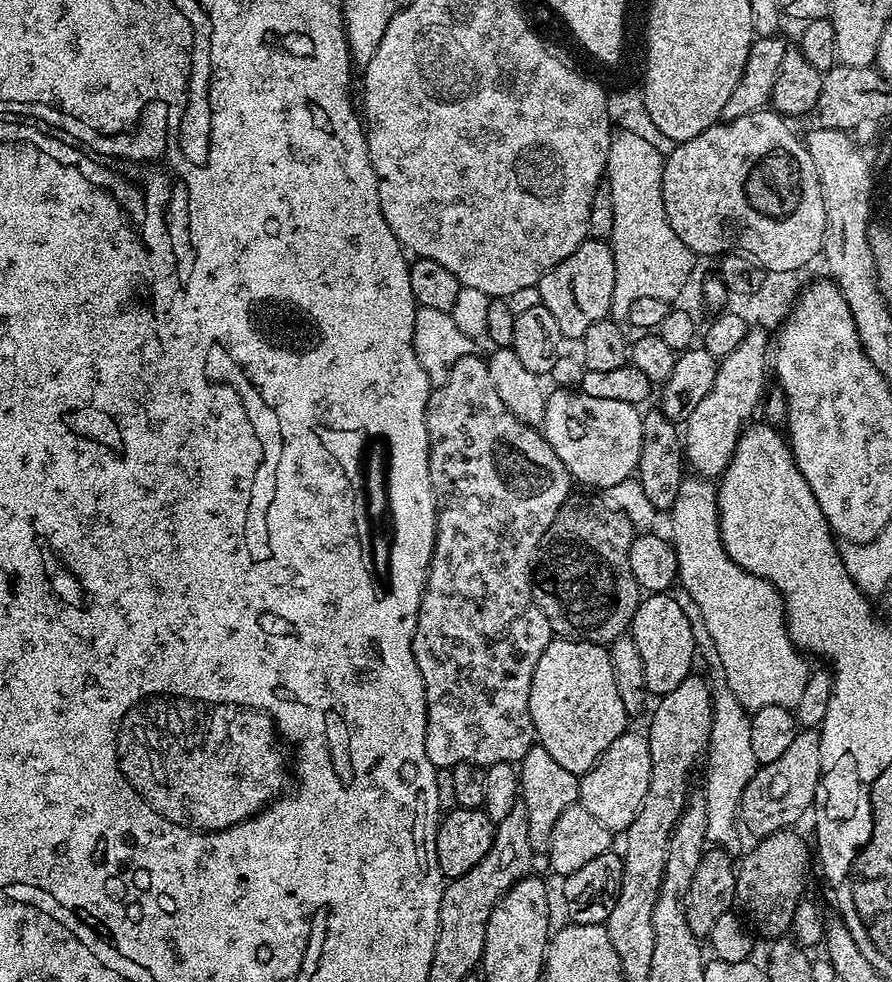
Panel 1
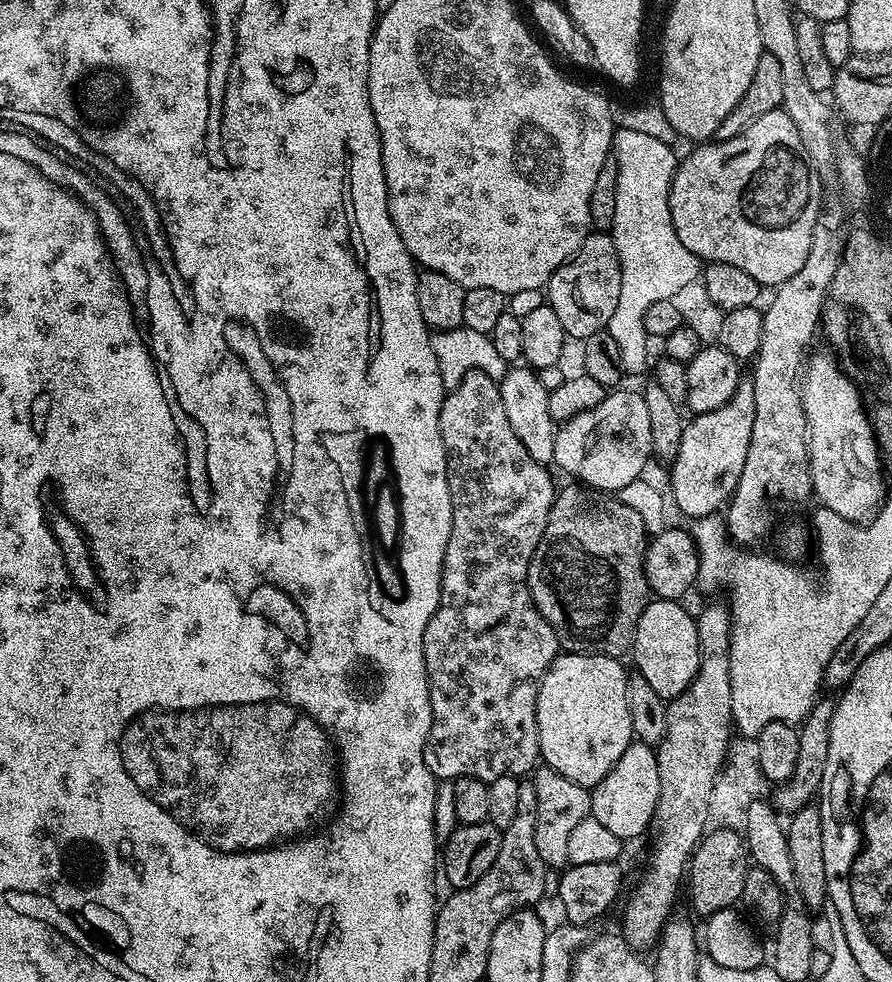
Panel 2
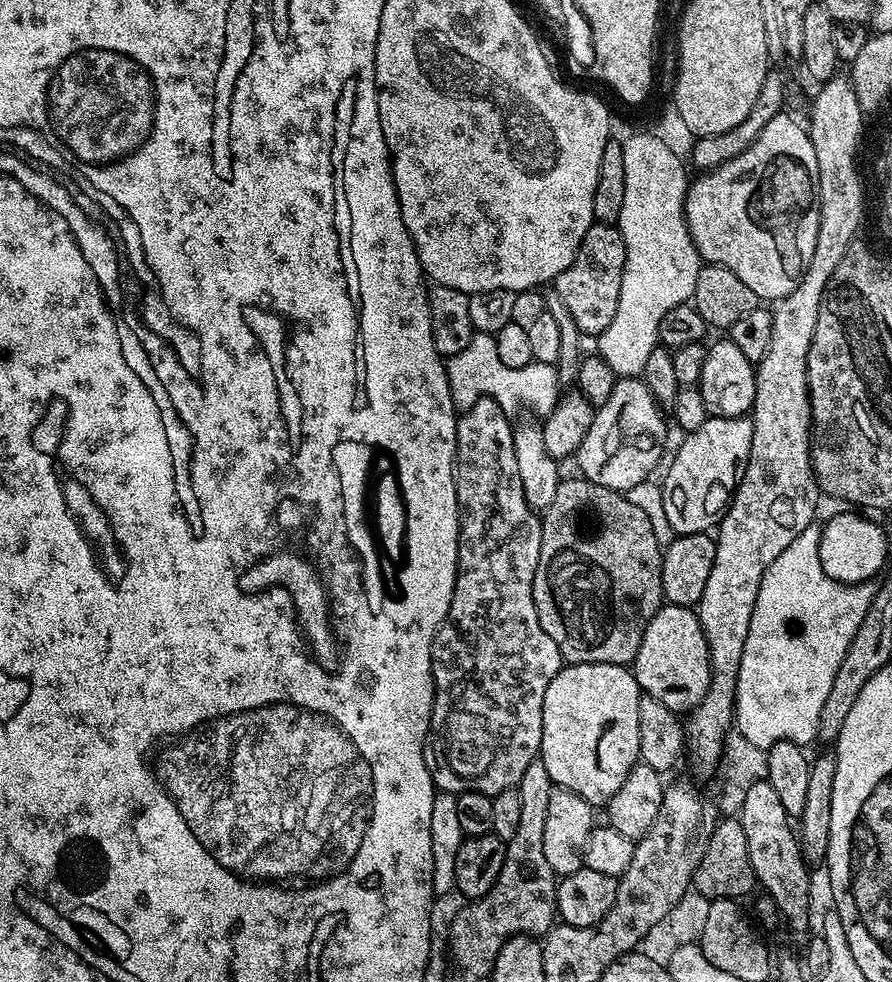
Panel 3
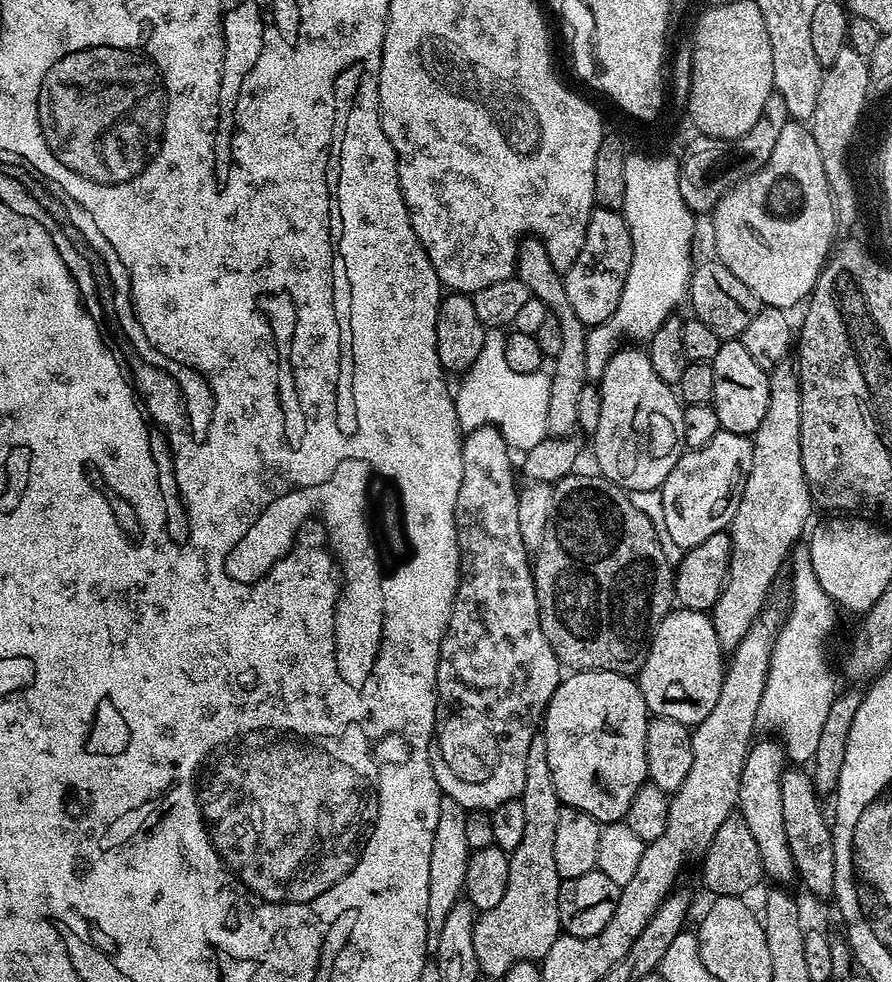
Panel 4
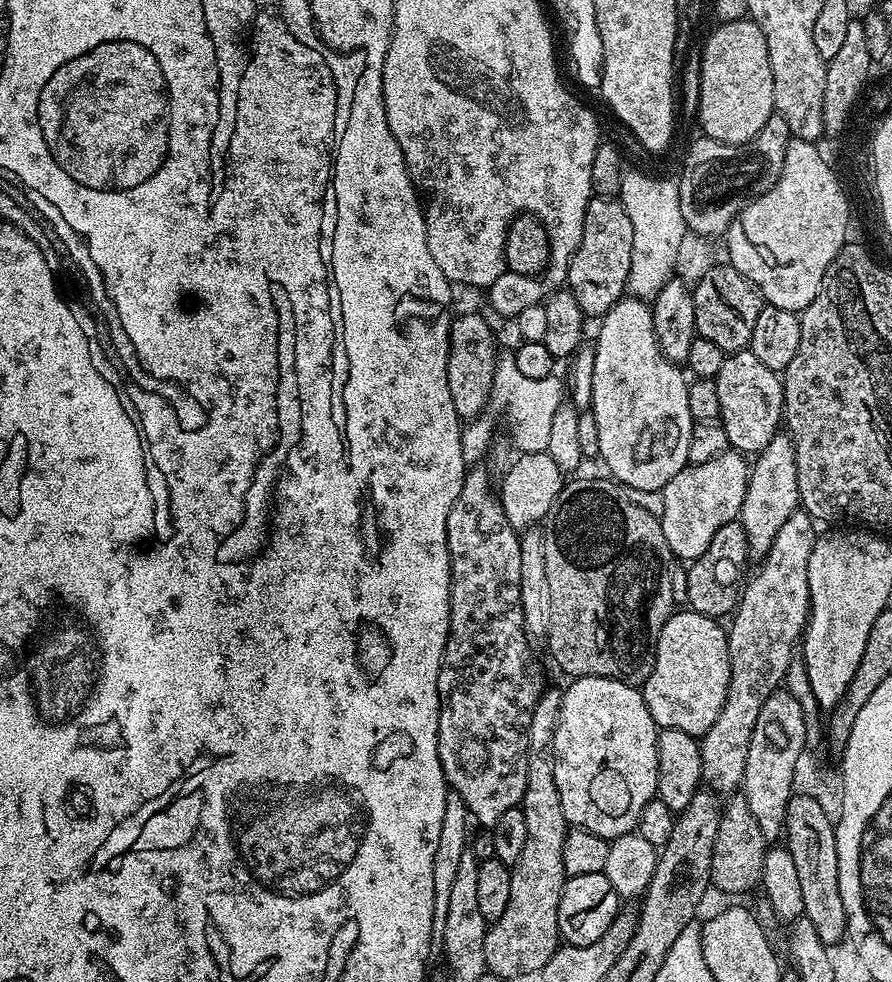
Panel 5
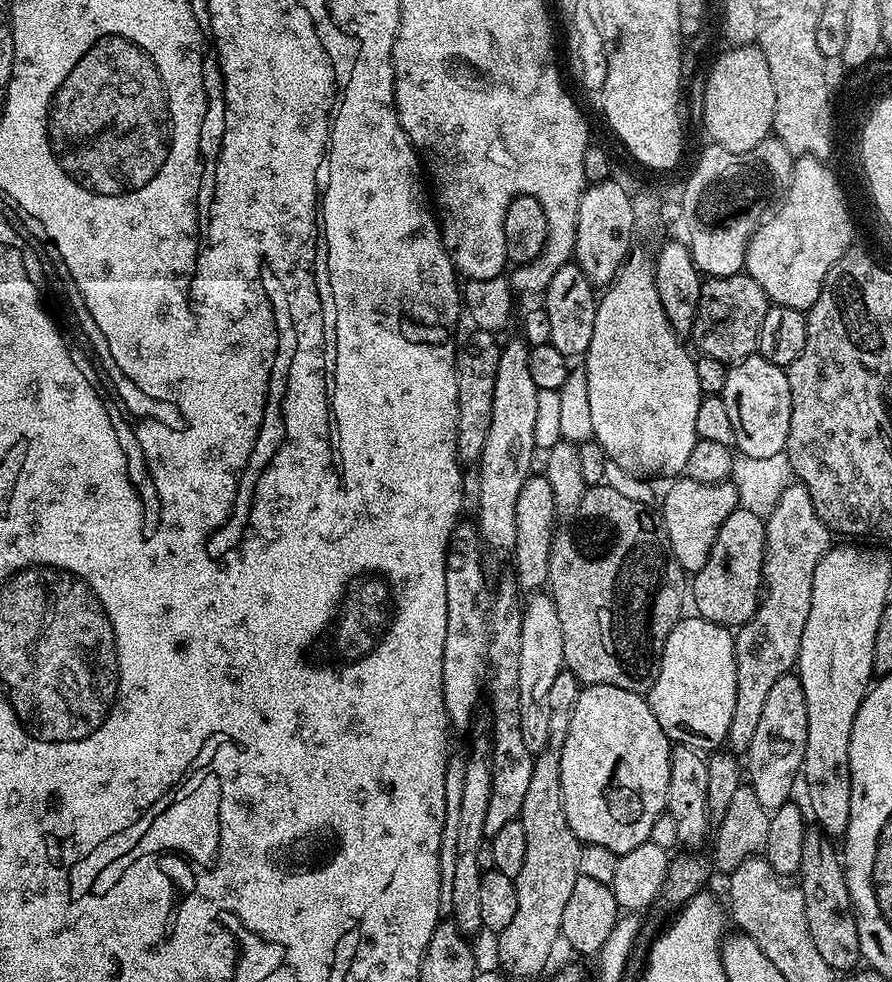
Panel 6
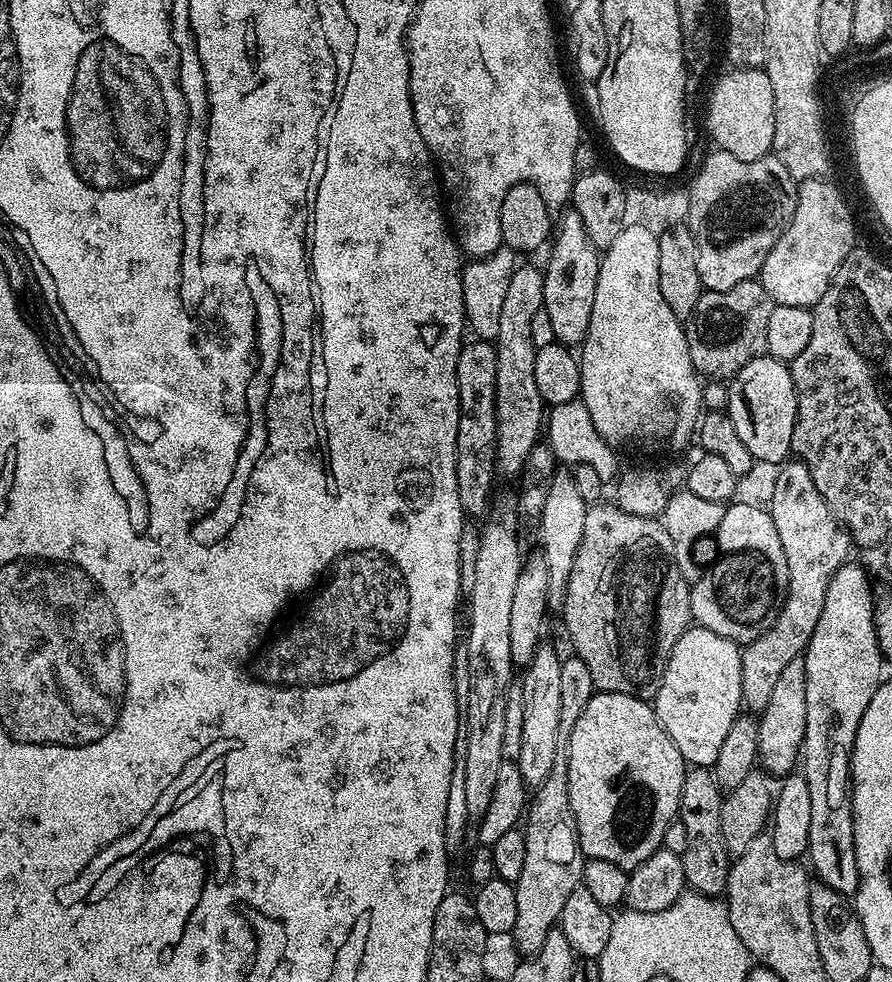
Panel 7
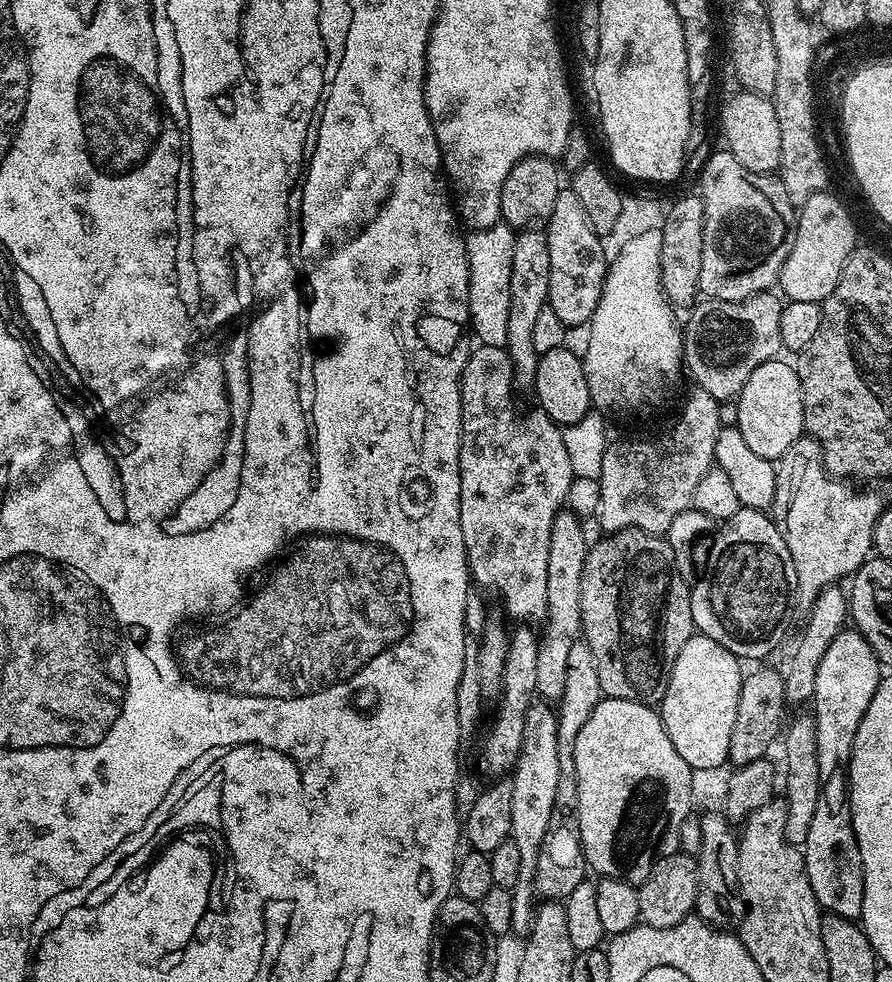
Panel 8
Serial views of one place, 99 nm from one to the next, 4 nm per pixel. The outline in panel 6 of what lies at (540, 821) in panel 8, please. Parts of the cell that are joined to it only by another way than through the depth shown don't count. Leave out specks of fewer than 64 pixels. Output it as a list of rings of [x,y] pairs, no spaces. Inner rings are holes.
[[[547,591],[533,592],[522,604],[518,642],[518,714],[522,742],[526,742],[526,750],[530,753],[542,751],[550,738],[550,689],[554,678],[562,671],[565,667],[558,610]]]

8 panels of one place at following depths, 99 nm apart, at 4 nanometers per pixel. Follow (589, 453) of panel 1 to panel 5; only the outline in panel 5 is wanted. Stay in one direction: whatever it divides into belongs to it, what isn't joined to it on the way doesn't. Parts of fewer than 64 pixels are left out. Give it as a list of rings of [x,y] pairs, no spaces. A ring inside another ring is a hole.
[[[635,298],[619,300],[599,324],[600,333],[594,339],[594,422],[598,422],[599,459],[604,460],[605,466],[612,471],[611,479],[625,489],[661,491],[674,474],[689,465],[690,434],[694,423],[690,414],[689,381],[684,380],[680,373],[683,371],[658,350],[652,310],[645,301]]]

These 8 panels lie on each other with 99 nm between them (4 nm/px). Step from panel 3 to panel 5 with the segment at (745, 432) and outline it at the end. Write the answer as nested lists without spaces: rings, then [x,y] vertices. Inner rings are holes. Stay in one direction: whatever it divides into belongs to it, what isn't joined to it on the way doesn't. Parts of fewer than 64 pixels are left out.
[[[729,450],[718,454],[718,458],[710,458],[710,462],[689,464],[666,482],[662,490],[662,514],[658,519],[677,561],[691,562],[706,554],[710,538],[714,538],[722,526],[739,517],[746,498],[749,471],[749,461],[741,453]]]

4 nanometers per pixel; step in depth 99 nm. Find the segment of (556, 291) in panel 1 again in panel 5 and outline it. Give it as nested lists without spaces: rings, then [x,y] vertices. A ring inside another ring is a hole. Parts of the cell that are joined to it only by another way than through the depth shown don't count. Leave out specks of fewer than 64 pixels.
[[[593,195],[586,206],[586,218],[582,222],[582,242],[578,242],[578,250],[568,267],[567,291],[574,294],[578,306],[585,317],[602,318],[619,300],[625,299],[630,274],[630,250],[634,250],[634,225],[630,222],[630,214],[622,206],[618,198]]]

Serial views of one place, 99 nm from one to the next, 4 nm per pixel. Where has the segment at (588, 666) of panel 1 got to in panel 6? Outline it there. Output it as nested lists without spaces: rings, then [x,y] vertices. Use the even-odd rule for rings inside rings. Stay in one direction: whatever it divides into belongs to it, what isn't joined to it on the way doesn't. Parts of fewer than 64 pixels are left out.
[[[589,684],[581,687],[578,702],[574,702],[570,714],[570,730],[566,734],[566,742],[562,746],[562,806],[566,814],[566,822],[570,826],[570,830],[574,830],[581,845],[606,846],[606,850],[610,850],[619,858],[630,850],[635,850],[638,846],[651,841],[654,822],[658,822],[658,818],[668,806],[672,749],[673,745],[670,743],[668,735],[664,733],[662,726],[658,726],[658,718],[654,718],[647,699],[641,693],[622,690],[618,686],[602,686],[601,684]]]

